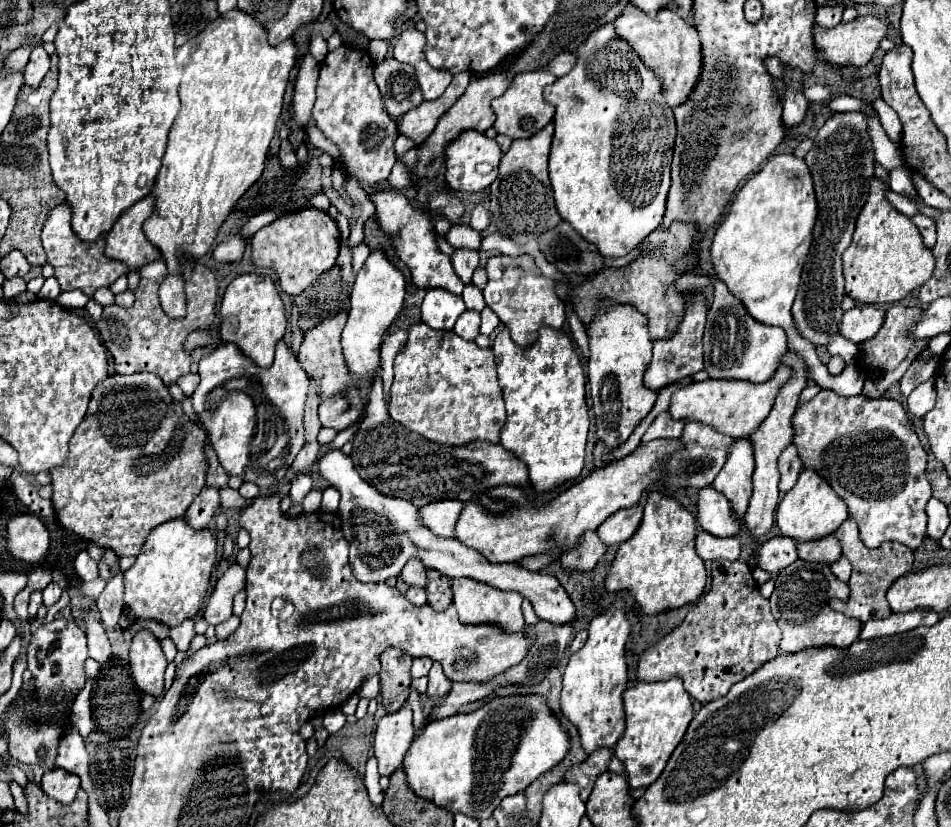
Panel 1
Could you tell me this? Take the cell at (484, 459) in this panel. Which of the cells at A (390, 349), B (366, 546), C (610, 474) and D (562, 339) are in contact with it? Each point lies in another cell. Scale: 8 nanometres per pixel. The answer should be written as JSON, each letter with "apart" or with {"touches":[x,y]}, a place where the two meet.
{"A":{"touches":[382,384]},"B":{"touches":[375,488]},"C":{"touches":[491,487]},"D":{"touches":[519,460]}}

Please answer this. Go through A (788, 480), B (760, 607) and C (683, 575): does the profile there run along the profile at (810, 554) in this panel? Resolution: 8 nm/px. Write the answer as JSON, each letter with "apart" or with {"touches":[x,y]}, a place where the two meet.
{"A":"apart","B":"apart","C":"apart"}

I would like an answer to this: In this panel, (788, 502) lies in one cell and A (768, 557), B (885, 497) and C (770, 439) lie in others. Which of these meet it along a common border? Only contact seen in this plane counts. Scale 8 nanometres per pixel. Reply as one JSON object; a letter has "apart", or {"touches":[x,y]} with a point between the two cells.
{"A":{"touches":[789,537]},"B":{"touches":[829,485]},"C":{"touches":[774,512]}}

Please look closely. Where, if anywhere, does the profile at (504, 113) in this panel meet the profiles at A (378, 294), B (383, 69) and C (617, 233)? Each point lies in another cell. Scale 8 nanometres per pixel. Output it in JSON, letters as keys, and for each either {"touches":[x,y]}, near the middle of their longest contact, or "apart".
{"A":"apart","B":"apart","C":{"touches":[548,102]}}

